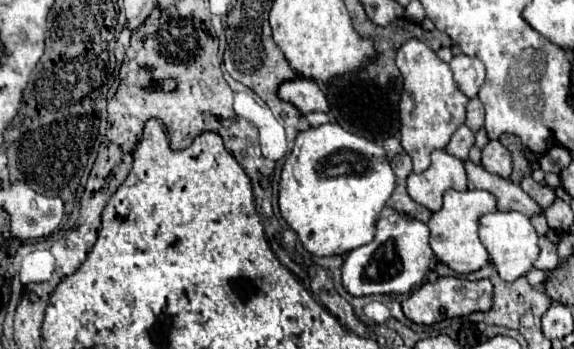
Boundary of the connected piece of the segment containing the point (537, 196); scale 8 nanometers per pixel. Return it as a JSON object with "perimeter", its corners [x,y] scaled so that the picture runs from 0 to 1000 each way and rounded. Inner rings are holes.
{"perimeter":[[[916,504],[906,524],[908,539],[916,550],[927,570],[930,570],[946,602],[967,573],[967,550],[956,542],[953,533],[937,527],[927,513],[925,504]]]}

